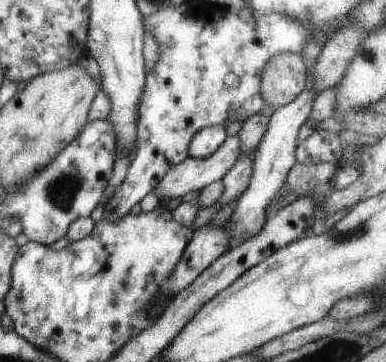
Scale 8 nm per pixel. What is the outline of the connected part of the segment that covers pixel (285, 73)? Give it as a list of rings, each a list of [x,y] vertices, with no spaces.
[[[280,52],[269,57],[269,60],[265,61],[265,66],[260,76],[259,93],[263,104],[276,109],[290,103],[303,91],[307,75],[308,69],[305,68],[305,63],[303,63],[302,58],[297,53]]]

